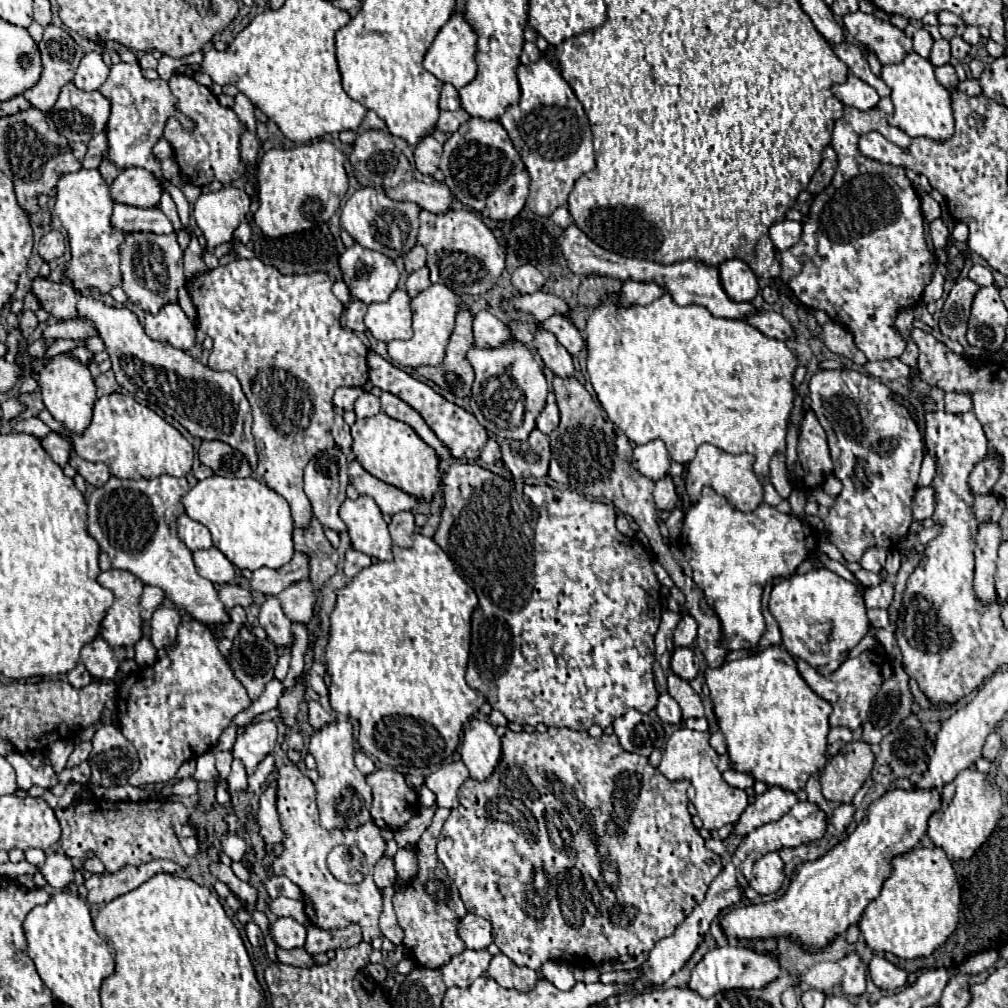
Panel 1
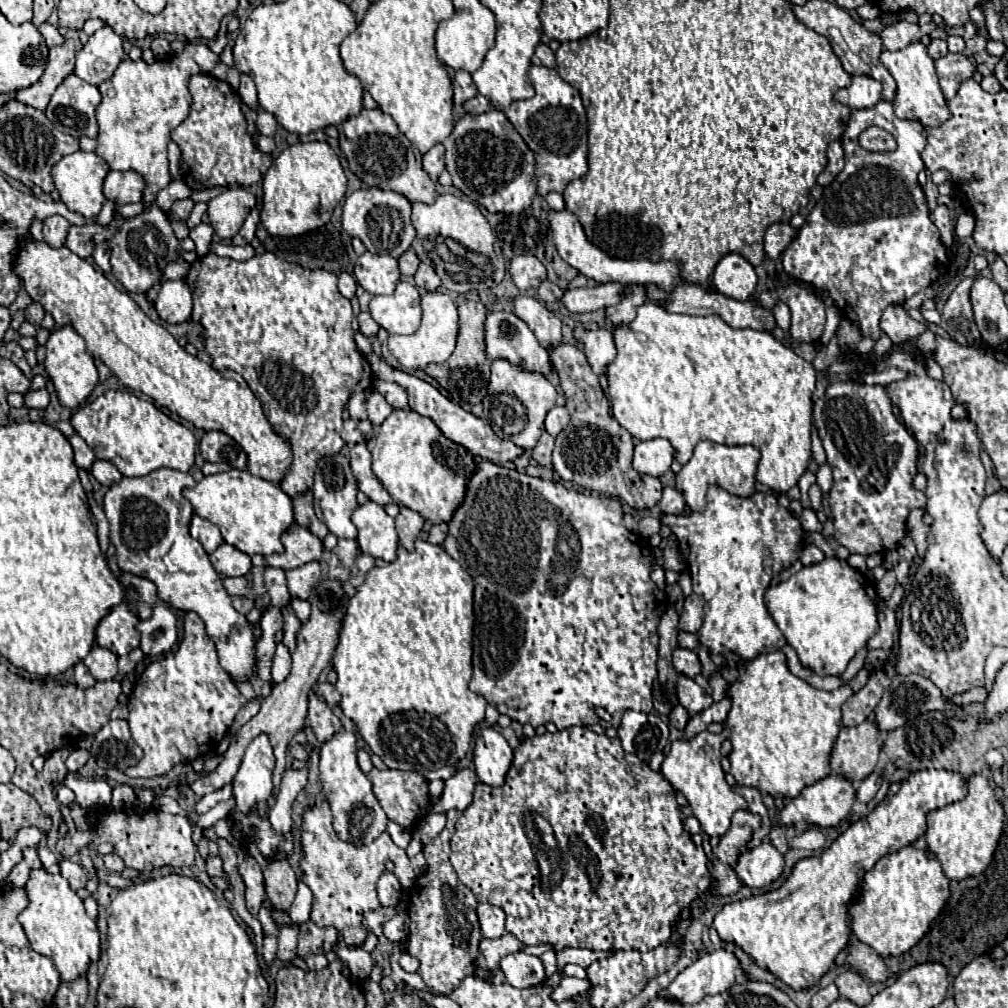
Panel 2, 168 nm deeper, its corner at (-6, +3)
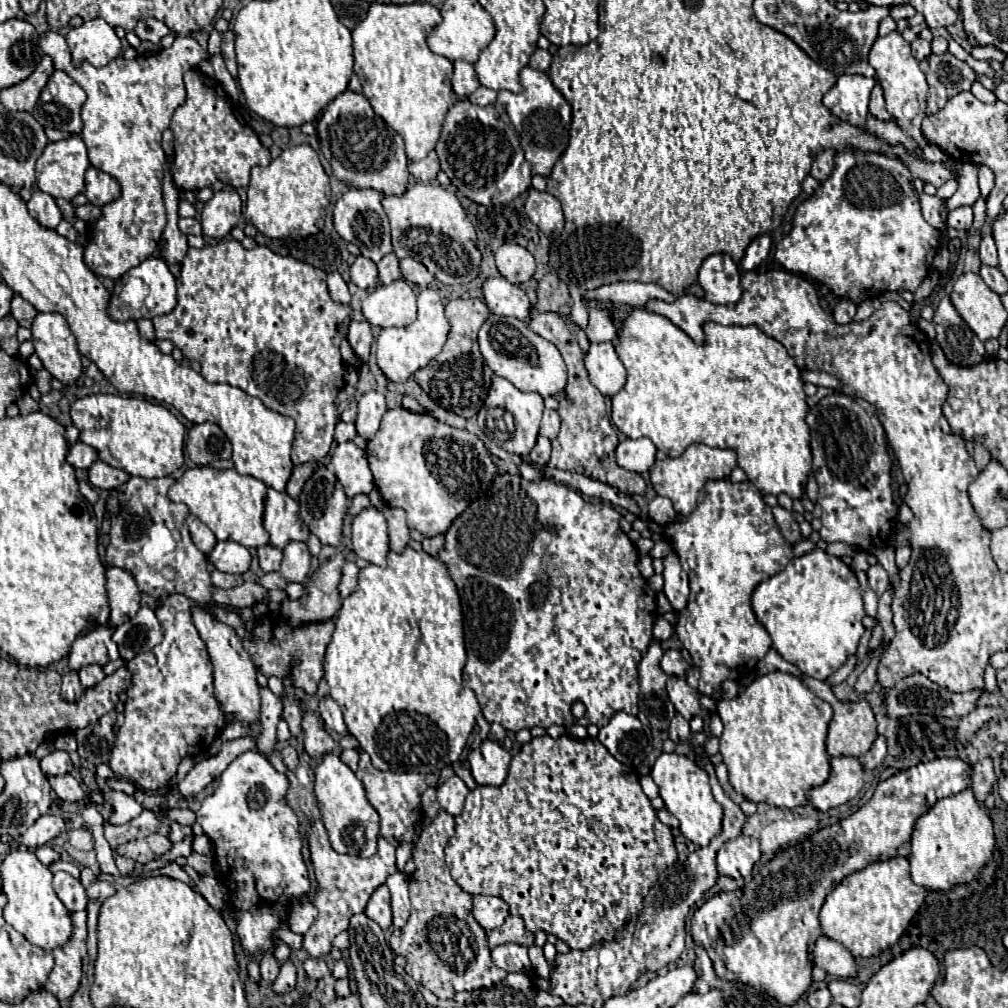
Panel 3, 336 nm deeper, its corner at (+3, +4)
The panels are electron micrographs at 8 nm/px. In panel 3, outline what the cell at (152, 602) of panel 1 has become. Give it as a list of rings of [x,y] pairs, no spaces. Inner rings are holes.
[[[106,568],[110,626],[120,626],[140,610],[140,590],[132,574],[122,568]]]

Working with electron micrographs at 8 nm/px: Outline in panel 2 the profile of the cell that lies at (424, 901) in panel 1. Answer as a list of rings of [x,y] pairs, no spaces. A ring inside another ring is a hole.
[[[451,809],[447,813],[447,823],[443,831],[431,839],[423,847],[423,855],[427,859],[427,871],[425,875],[417,877],[413,889],[411,889],[411,901],[409,901],[409,937],[407,937],[407,953],[419,959],[419,975],[427,983],[429,989],[439,991],[443,995],[449,995],[467,975],[475,977],[489,977],[489,971],[479,971],[473,967],[473,961],[477,957],[481,931],[477,921],[477,899],[473,897],[471,889],[459,883],[459,877],[455,869],[449,863],[449,841],[455,831],[455,823],[459,819],[461,811]]]

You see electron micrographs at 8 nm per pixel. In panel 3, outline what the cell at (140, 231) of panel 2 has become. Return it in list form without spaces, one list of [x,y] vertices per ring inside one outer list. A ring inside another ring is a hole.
[[[48,30],[40,36],[40,48],[44,54],[48,54],[54,60],[56,70],[66,72],[88,94],[88,98],[82,106],[84,128],[82,128],[80,136],[88,146],[90,164],[102,172],[112,174],[120,184],[120,190],[122,190],[120,198],[102,206],[100,218],[90,224],[90,240],[84,246],[84,262],[96,276],[120,280],[120,276],[124,276],[124,272],[128,272],[136,264],[144,262],[158,248],[158,240],[160,240],[160,236],[164,232],[164,224],[166,224],[166,208],[164,208],[164,200],[162,200],[162,170],[164,170],[166,156],[160,146],[160,136],[168,128],[174,110],[180,104],[184,104],[186,90],[184,90],[182,74],[190,68],[198,68],[198,64],[202,60],[206,60],[208,54],[192,36],[176,36],[174,44],[170,48],[160,50],[158,56],[156,54],[144,56],[142,62],[126,60],[126,58],[118,56],[102,68],[94,68],[86,60],[80,66],[74,66],[66,38],[54,30]]]

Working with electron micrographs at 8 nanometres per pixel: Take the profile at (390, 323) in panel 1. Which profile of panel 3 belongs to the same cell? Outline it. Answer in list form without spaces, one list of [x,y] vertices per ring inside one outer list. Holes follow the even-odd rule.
[[[394,280],[388,286],[378,286],[364,302],[362,302],[362,314],[372,326],[388,328],[388,326],[408,326],[416,320],[416,294],[412,292],[410,284],[406,280]]]

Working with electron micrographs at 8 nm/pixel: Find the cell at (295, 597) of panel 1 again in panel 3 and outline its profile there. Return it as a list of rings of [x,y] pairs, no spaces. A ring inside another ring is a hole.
[[[288,542],[284,546],[284,558],[282,558],[282,576],[288,582],[304,582],[306,574],[310,570],[310,552],[304,542]]]

